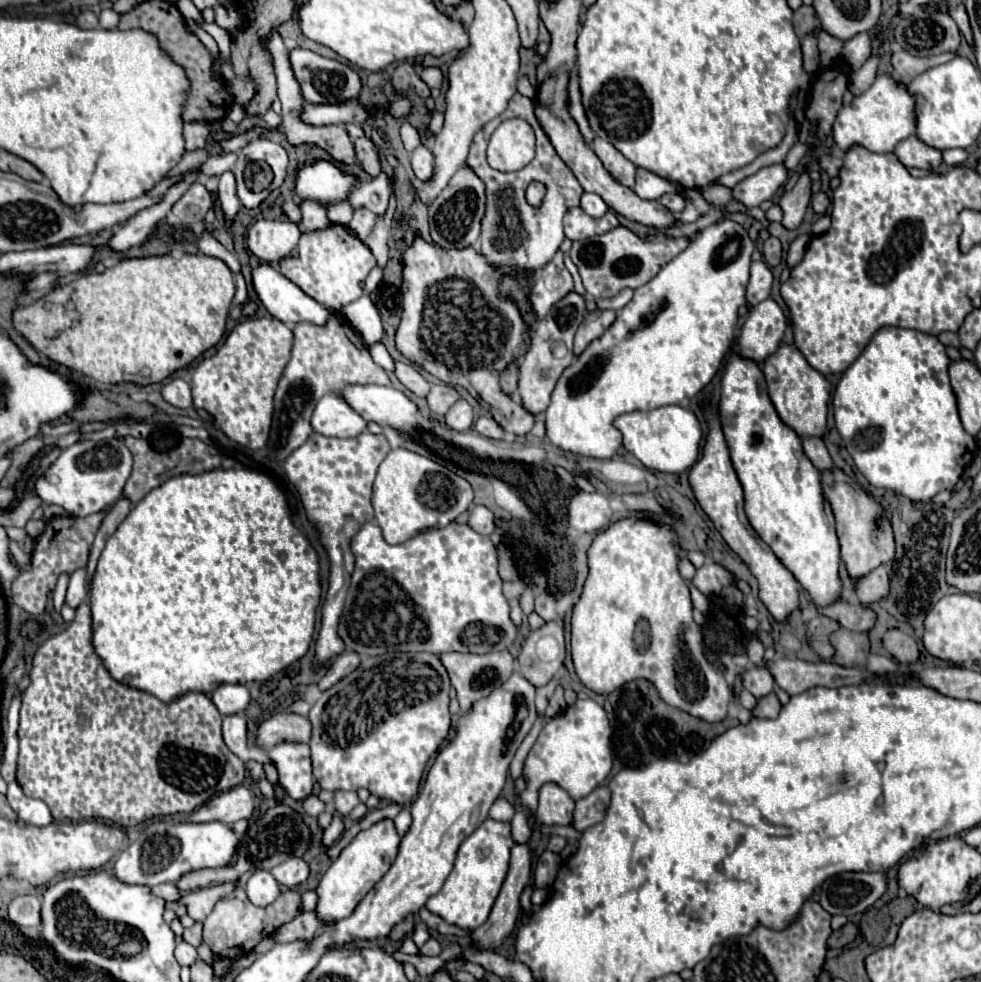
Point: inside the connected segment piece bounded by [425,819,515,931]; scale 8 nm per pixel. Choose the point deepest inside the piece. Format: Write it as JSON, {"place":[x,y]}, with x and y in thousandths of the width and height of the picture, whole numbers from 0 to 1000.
{"place":[476,911]}

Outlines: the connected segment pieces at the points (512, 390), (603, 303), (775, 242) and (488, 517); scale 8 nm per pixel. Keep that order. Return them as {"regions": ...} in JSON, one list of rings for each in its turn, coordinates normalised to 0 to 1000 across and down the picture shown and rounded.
{"regions":[[[[527,368],[519,370],[519,374],[515,374],[515,378],[511,378],[511,384],[509,384],[509,386],[511,386],[511,396],[513,396],[513,400],[525,404],[525,400],[527,400],[527,382],[529,382],[529,372],[527,372]]],[[[637,294],[631,300],[627,300],[625,304],[607,304],[607,309],[611,315],[627,315],[629,317],[629,315],[635,315],[643,307],[643,302],[645,302],[645,296]]],[[[784,241],[780,245],[780,252],[778,252],[778,260],[780,260],[780,266],[790,272],[796,268],[796,247],[791,241]]],[[[480,514],[478,516],[478,531],[476,531],[476,535],[482,541],[490,543],[490,545],[501,545],[503,539],[505,539],[503,522],[496,516],[492,516],[492,514]]]]}

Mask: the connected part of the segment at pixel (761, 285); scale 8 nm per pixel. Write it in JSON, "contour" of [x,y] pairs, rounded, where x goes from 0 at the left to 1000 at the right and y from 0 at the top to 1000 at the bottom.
{"contour":[[[768,266],[766,268],[766,282],[761,290],[761,307],[766,311],[776,309],[778,304],[785,302],[788,289],[788,279],[779,266]]]}

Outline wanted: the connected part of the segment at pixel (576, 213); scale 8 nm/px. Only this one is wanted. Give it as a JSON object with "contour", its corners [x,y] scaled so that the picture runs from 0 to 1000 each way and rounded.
{"contour":[[[586,211],[586,213],[580,213],[576,217],[574,229],[576,229],[576,239],[582,245],[588,245],[588,243],[615,239],[617,235],[623,235],[625,231],[631,231],[631,225],[623,215],[613,223],[602,223],[600,219],[594,217],[594,213]]]}

